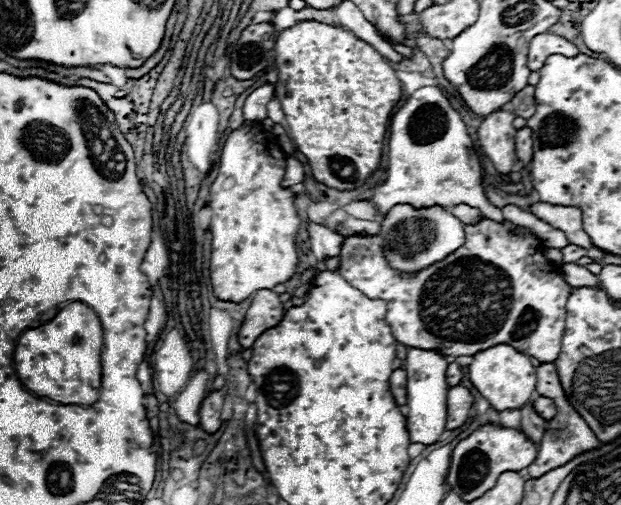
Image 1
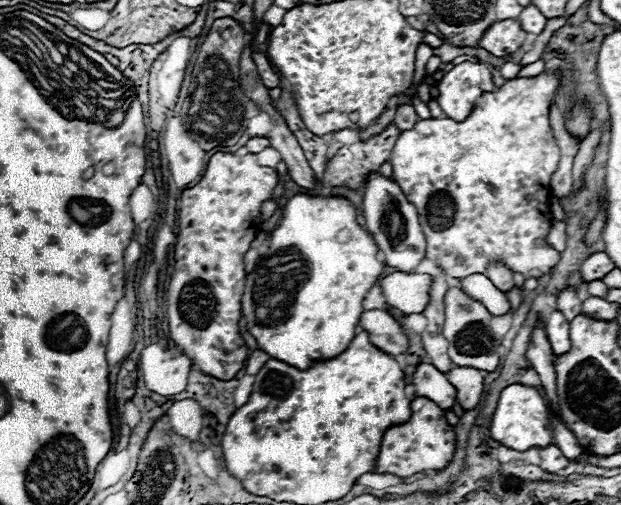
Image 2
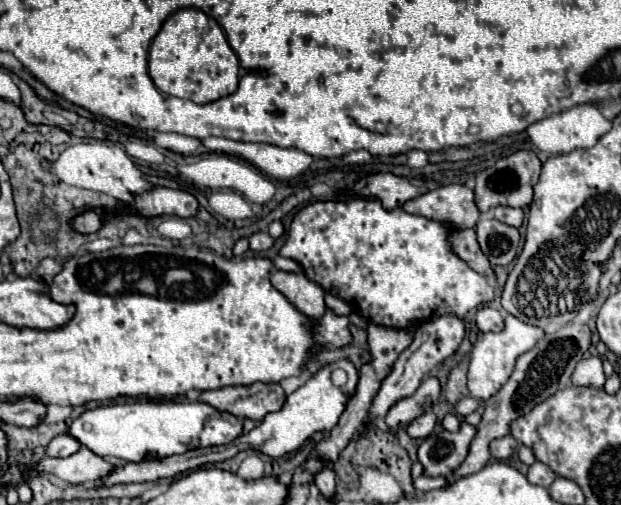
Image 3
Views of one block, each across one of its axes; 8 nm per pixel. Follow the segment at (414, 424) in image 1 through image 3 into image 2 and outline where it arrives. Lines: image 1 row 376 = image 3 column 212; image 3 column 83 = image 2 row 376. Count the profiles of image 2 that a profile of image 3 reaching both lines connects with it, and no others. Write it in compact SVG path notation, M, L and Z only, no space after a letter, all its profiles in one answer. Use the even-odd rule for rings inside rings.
M422 362L414 372L412 384L416 386L416 396L424 396L444 410L450 410L456 402L456 388L432 364Z

